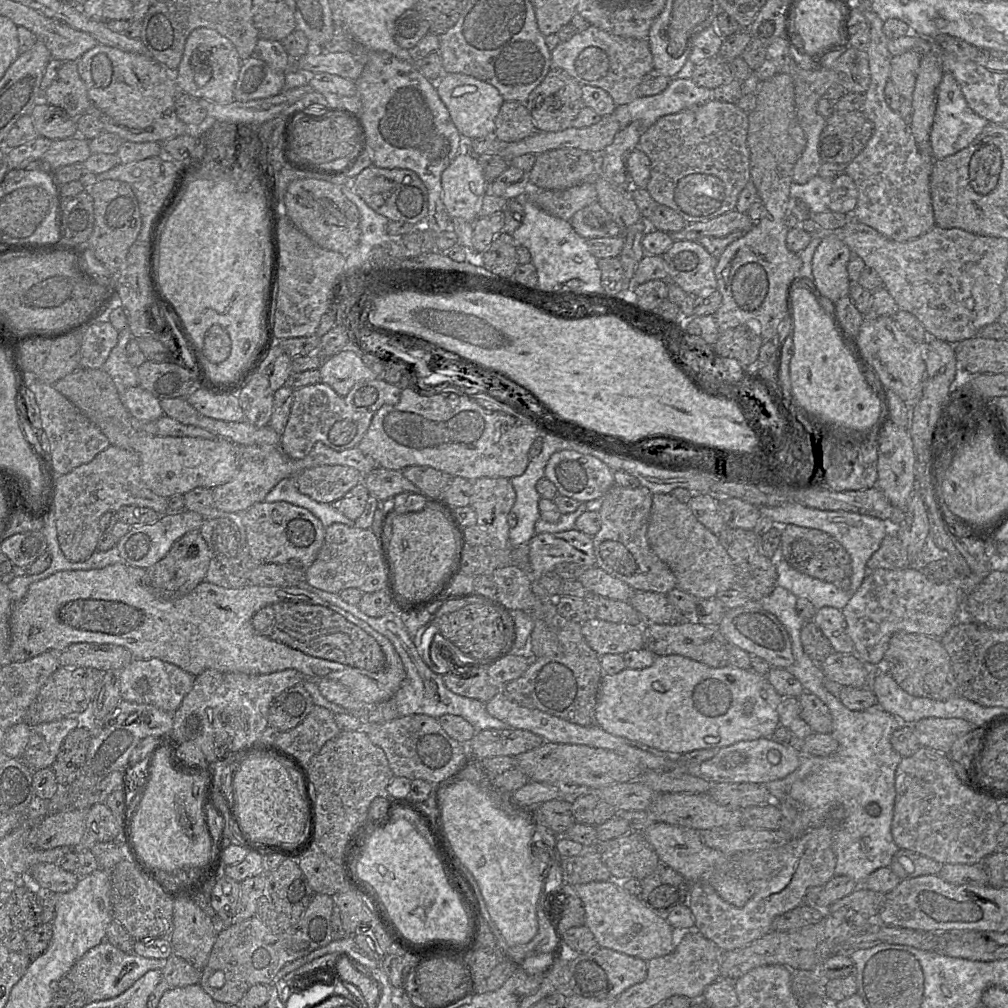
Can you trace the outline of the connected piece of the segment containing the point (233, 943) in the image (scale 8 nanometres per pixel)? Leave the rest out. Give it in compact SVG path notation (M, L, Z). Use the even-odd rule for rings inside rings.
M316 893L298 922L283 932L273 932L257 916L238 923L220 925L218 934L202 970L200 985L214 1001L238 1004L247 990L257 984L270 985L289 962L329 944L333 896Z

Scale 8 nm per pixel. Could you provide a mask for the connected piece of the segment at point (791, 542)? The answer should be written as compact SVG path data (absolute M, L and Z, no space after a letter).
M797 525L781 526L781 542L777 558L784 560L794 570L812 578L835 584L852 576L852 562L845 548L831 535L814 528Z

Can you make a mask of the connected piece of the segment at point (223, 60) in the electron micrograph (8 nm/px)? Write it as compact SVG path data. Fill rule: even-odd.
M209 28L194 29L186 40L180 64L175 71L175 83L181 92L196 99L206 99L219 104L234 100L234 88L242 61L233 43Z

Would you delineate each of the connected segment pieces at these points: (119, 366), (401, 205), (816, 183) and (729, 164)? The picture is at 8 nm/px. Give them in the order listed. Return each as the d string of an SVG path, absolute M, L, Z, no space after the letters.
M129 326L119 331L118 342L111 350L102 369L112 378L119 396L130 388L139 385L137 368L132 366L126 357L126 346L133 338Z
M371 165L352 180L351 187L372 210L389 221L424 226L428 213L428 190L412 170L385 169Z
M812 177L805 184L792 183L790 197L792 201L802 201L811 213L822 213L828 210L828 195L833 179Z
M709 100L697 107L661 117L649 128L643 129L638 143L638 148L651 161L647 191L659 205L677 212L686 224L709 221L735 210L740 192L750 181L747 135L748 113L734 103Z

